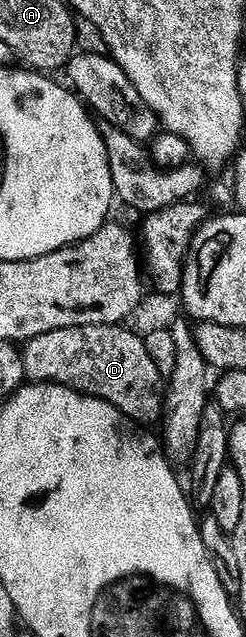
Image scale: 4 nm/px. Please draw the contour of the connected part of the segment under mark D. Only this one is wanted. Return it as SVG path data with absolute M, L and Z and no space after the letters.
M101 325L98 327L67 327L42 333L23 344L24 378L34 383L57 383L60 387L69 387L81 391L83 395L93 395L104 399L110 405L144 429L152 429L164 418L164 400L166 398L166 379L158 373L158 365L150 361L146 353L144 335L135 335L127 331L124 325Z

